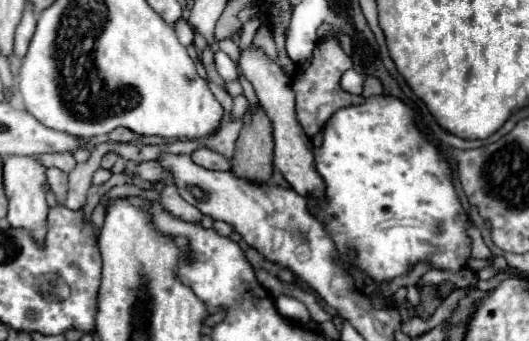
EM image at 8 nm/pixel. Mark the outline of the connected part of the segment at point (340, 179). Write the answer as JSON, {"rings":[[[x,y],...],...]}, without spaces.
{"rings":[[[375,96],[365,100],[365,104],[335,112],[327,122],[321,148],[315,148],[315,166],[327,186],[327,206],[319,208],[315,200],[309,200],[309,210],[325,224],[345,266],[347,252],[357,250],[359,268],[375,282],[389,282],[405,274],[409,264],[421,260],[429,260],[441,270],[459,270],[469,258],[471,240],[465,234],[467,214],[455,194],[449,164],[413,126],[413,112],[401,100]]]}

